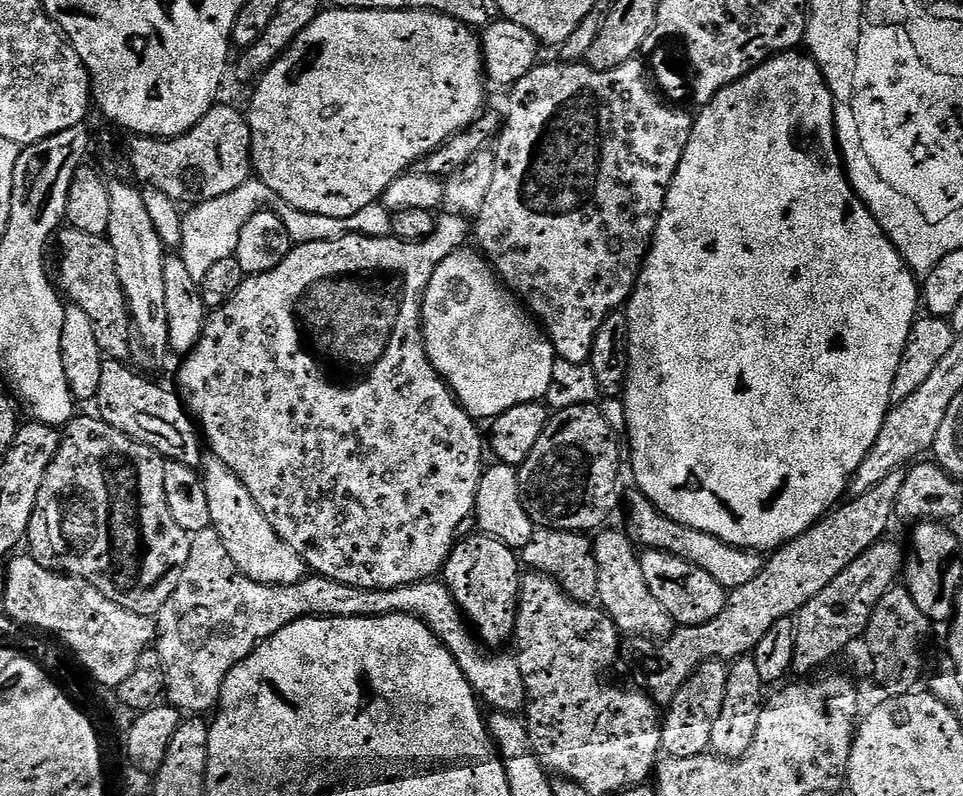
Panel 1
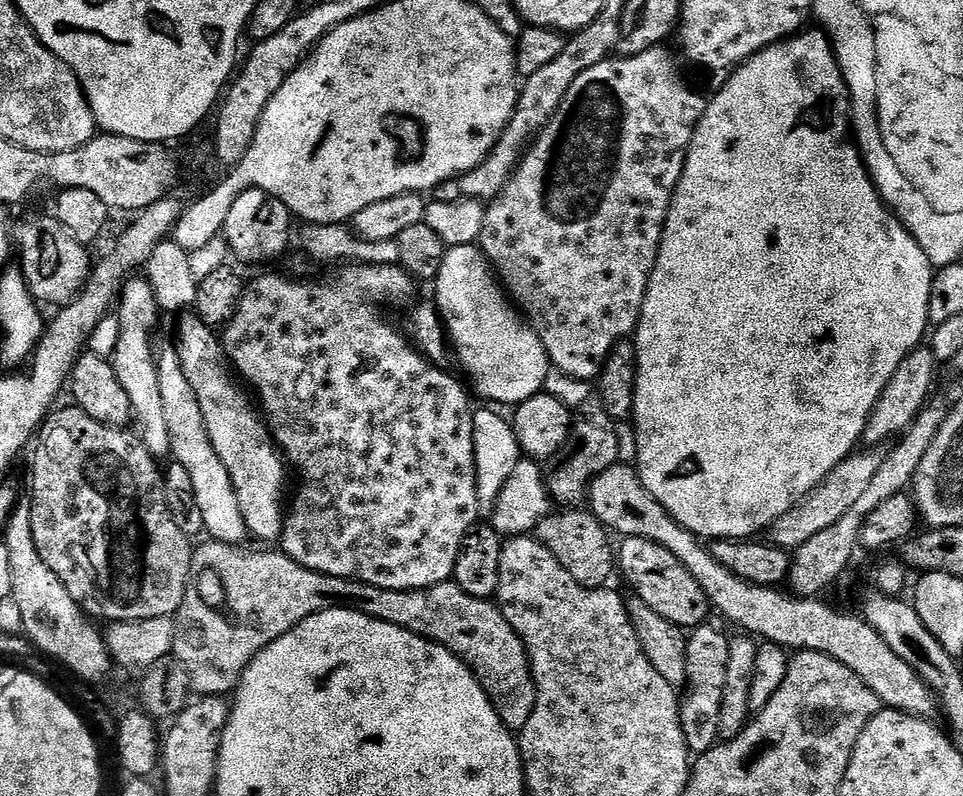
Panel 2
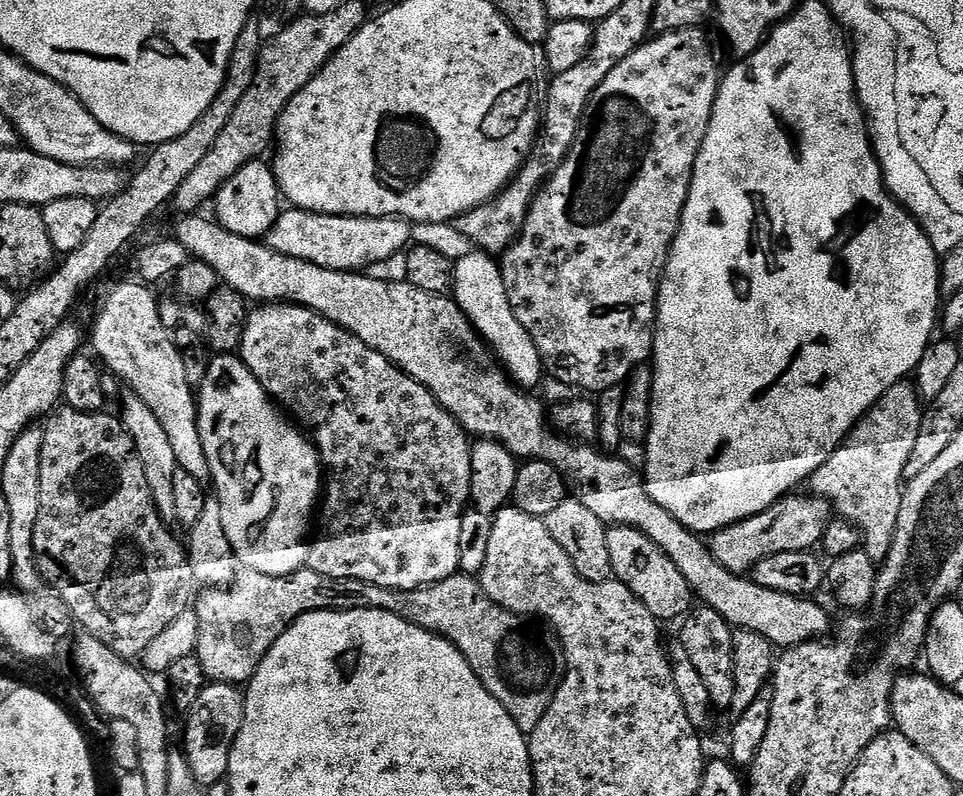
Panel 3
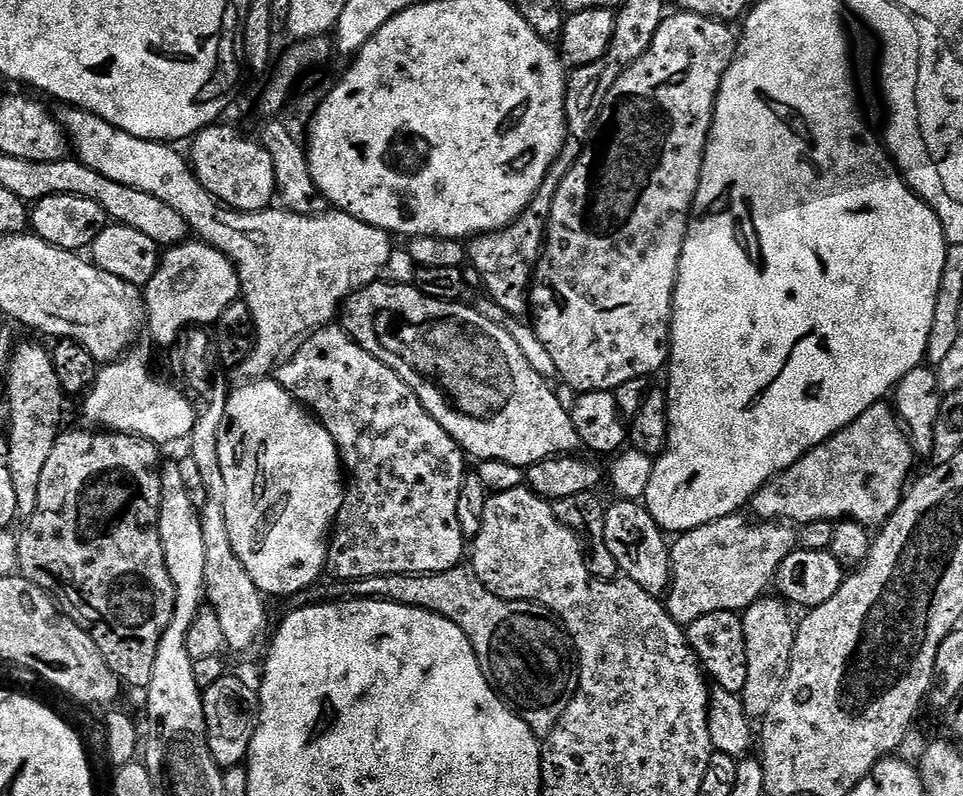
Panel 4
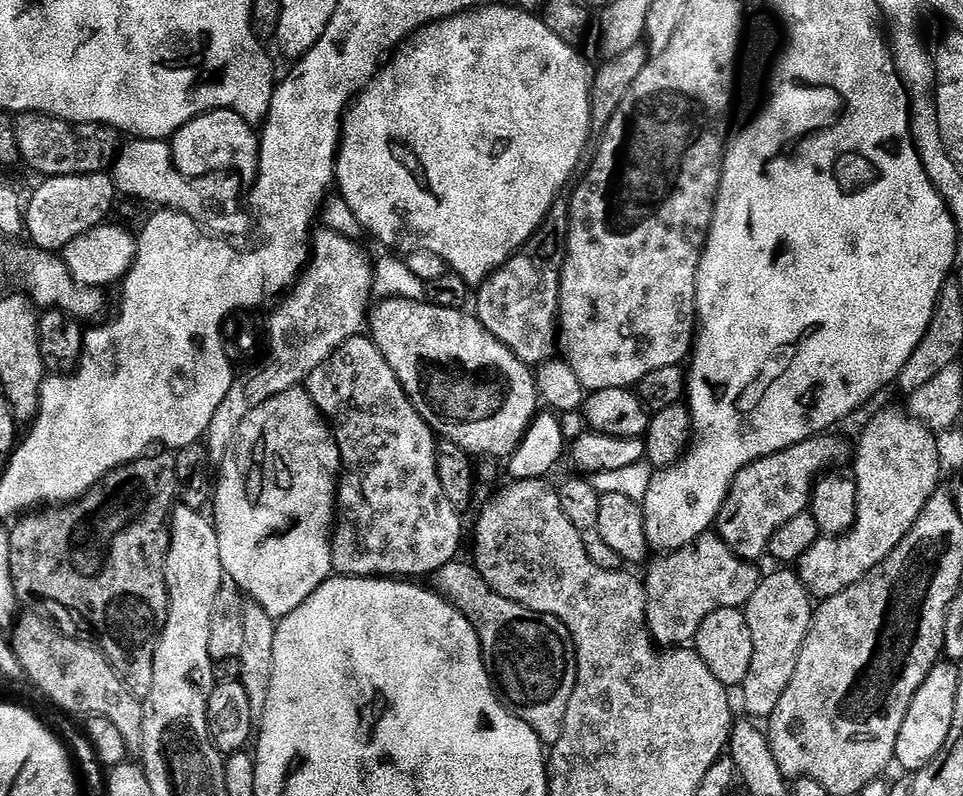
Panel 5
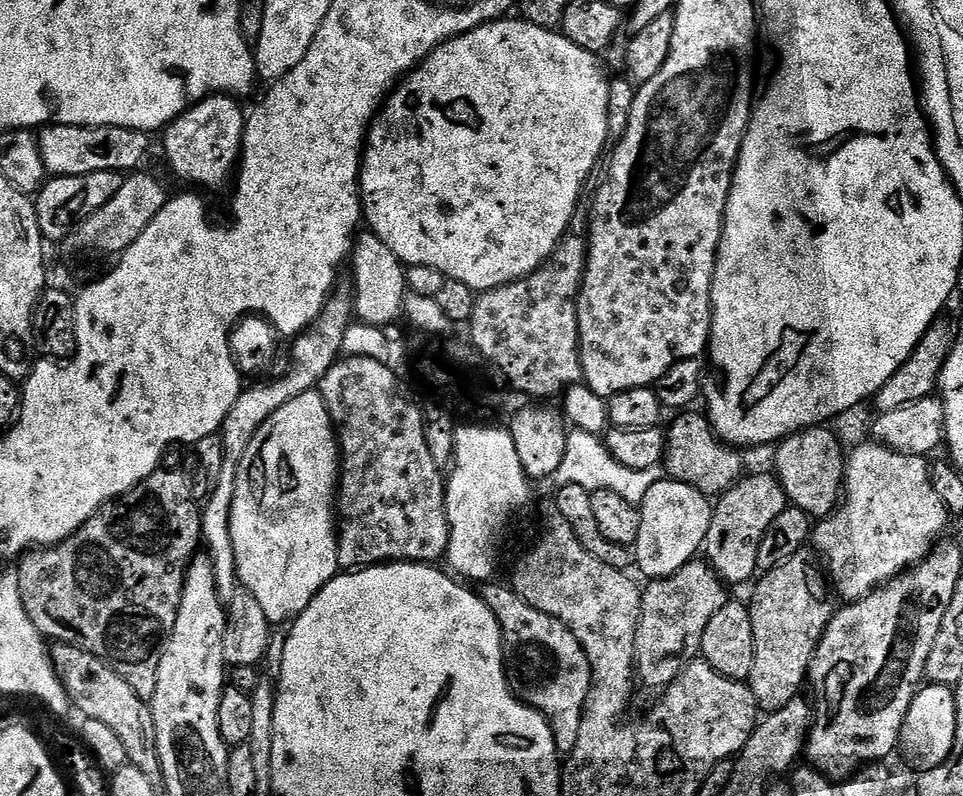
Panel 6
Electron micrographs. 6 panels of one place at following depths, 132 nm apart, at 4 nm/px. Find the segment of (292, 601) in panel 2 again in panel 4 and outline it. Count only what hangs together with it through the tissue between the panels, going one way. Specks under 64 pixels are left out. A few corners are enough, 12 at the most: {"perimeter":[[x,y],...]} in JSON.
{"perimeter":[[470,566],[353,580],[347,595],[454,622],[501,700],[553,732],[578,657],[546,606]]}

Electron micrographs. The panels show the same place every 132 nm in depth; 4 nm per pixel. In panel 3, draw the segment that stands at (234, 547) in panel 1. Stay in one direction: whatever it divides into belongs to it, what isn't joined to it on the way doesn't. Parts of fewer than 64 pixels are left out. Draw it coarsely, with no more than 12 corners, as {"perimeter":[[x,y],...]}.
{"perimeter":[[143,283],[116,284],[91,351],[166,426],[177,465],[212,476],[184,355]]}

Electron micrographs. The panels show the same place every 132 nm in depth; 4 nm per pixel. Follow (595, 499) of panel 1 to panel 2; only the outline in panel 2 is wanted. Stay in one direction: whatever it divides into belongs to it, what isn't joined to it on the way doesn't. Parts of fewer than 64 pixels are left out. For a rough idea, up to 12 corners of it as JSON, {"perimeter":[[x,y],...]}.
{"perimeter":[[598,398],[581,404],[547,465],[553,505],[583,505],[618,462],[617,421]]}

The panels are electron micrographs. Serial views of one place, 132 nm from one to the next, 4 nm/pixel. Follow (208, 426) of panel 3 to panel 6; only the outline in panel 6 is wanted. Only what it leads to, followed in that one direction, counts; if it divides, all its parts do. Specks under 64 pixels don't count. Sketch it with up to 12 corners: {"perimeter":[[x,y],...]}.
{"perimeter":[[319,391],[254,434],[236,575],[273,625],[340,568],[340,445]]}

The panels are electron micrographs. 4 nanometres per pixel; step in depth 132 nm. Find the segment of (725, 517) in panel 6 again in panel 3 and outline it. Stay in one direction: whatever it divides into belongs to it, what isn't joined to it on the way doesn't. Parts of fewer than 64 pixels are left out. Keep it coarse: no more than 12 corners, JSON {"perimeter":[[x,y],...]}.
{"perimeter":[[900,380],[810,481],[860,528],[894,546],[926,408]]}

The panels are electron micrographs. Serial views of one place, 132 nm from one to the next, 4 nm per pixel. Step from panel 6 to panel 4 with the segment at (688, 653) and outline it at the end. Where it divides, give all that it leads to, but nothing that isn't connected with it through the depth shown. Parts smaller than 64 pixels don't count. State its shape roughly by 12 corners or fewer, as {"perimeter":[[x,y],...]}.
{"perimeter":[[737,514],[671,541],[666,611],[743,613],[797,547]]}

